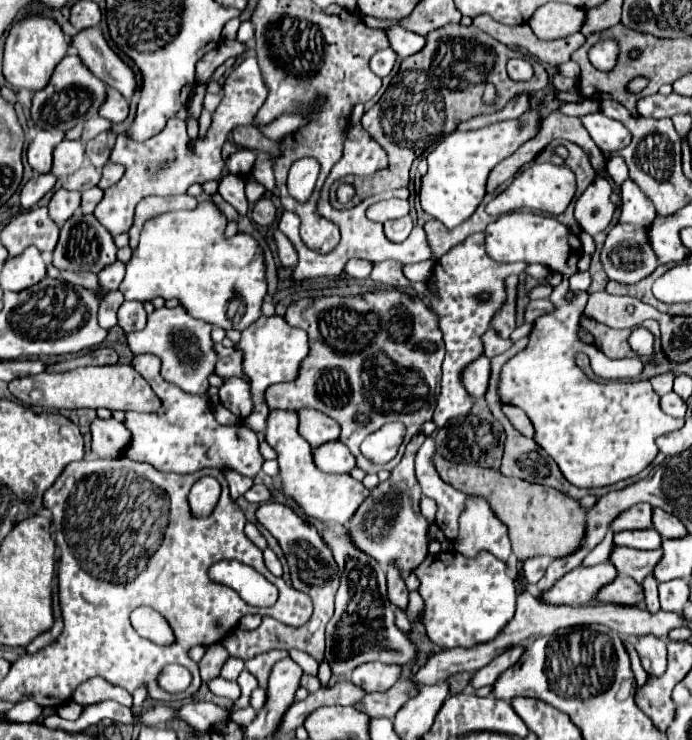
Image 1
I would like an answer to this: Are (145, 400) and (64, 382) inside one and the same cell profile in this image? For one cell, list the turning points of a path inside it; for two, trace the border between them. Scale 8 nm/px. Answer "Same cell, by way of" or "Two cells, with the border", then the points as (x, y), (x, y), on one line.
Same cell, by way of (105, 390)

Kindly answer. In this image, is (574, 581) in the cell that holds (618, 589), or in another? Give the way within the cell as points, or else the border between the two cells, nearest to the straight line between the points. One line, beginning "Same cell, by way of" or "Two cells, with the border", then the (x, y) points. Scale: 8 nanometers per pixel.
Two cells, with the border (595, 601), (598, 591), (600, 591), (600, 589), (603, 589), (606, 585), (609, 585), (612, 581), (614, 581), (616, 577), (619, 577), (619, 574)

